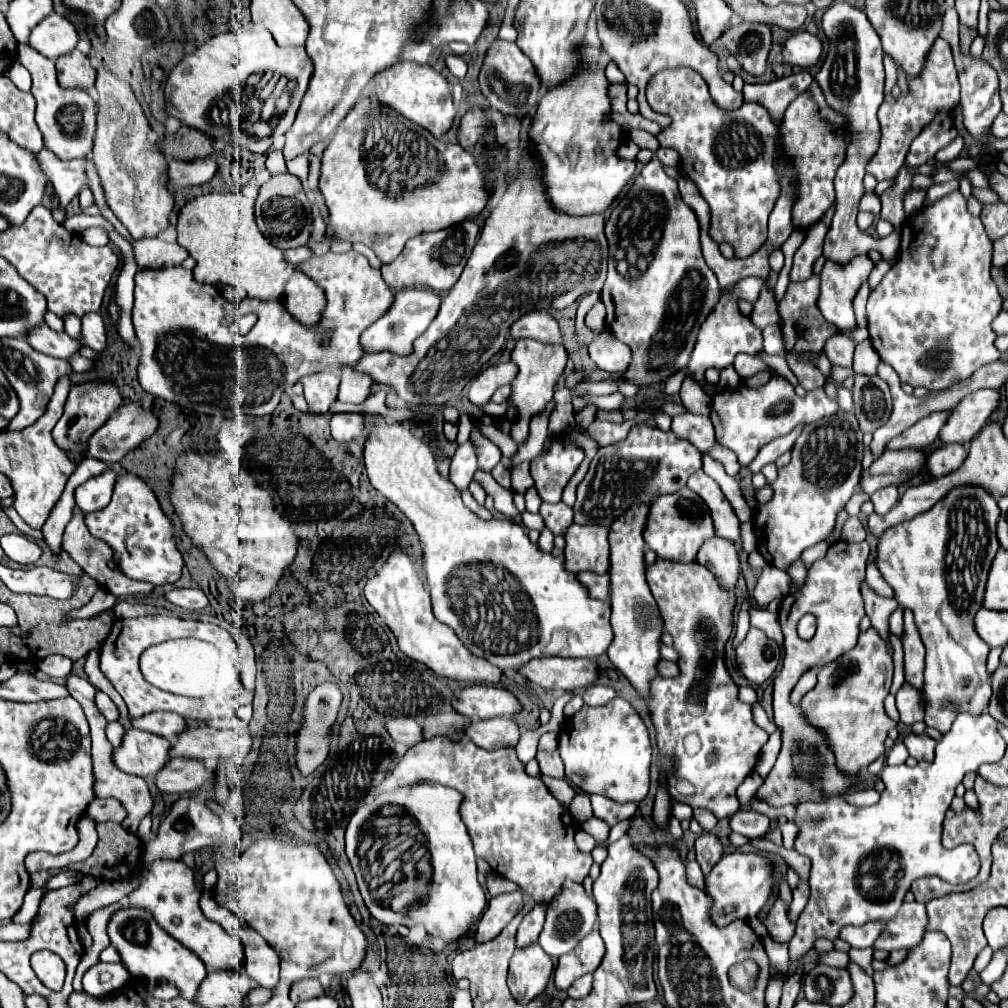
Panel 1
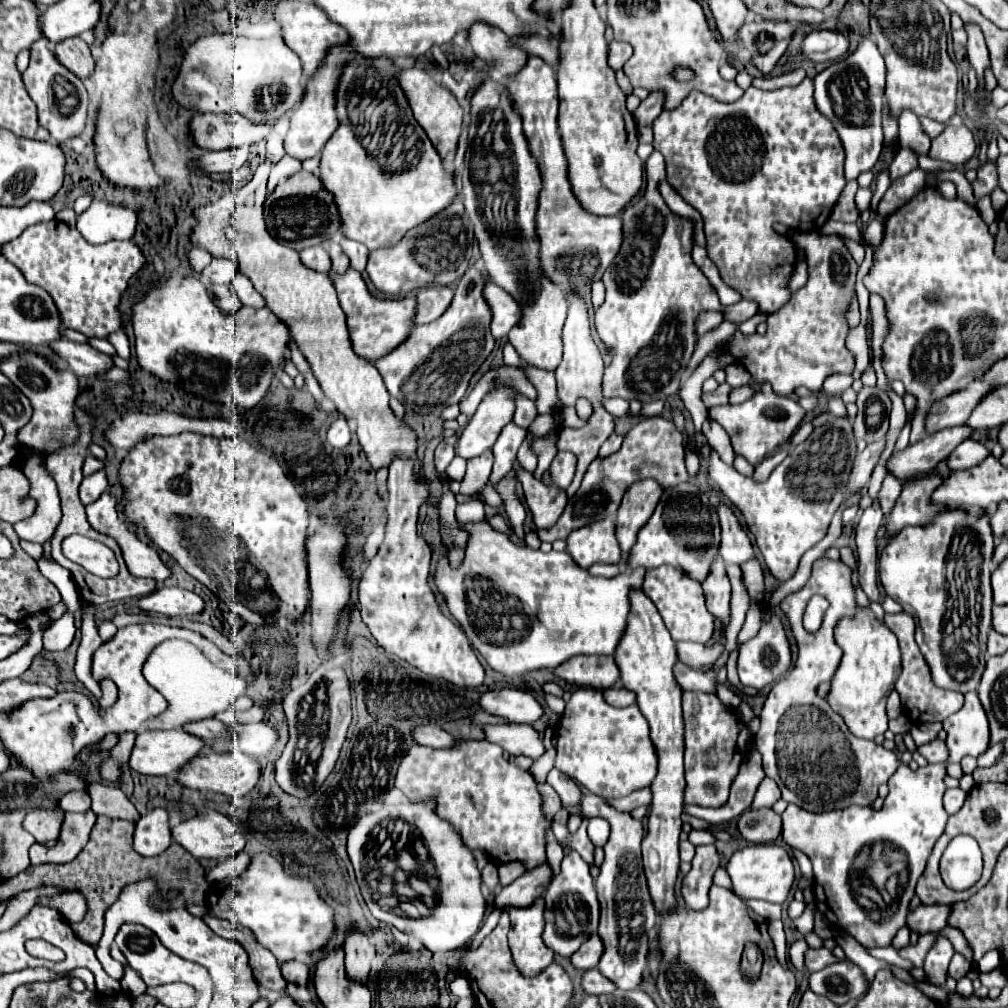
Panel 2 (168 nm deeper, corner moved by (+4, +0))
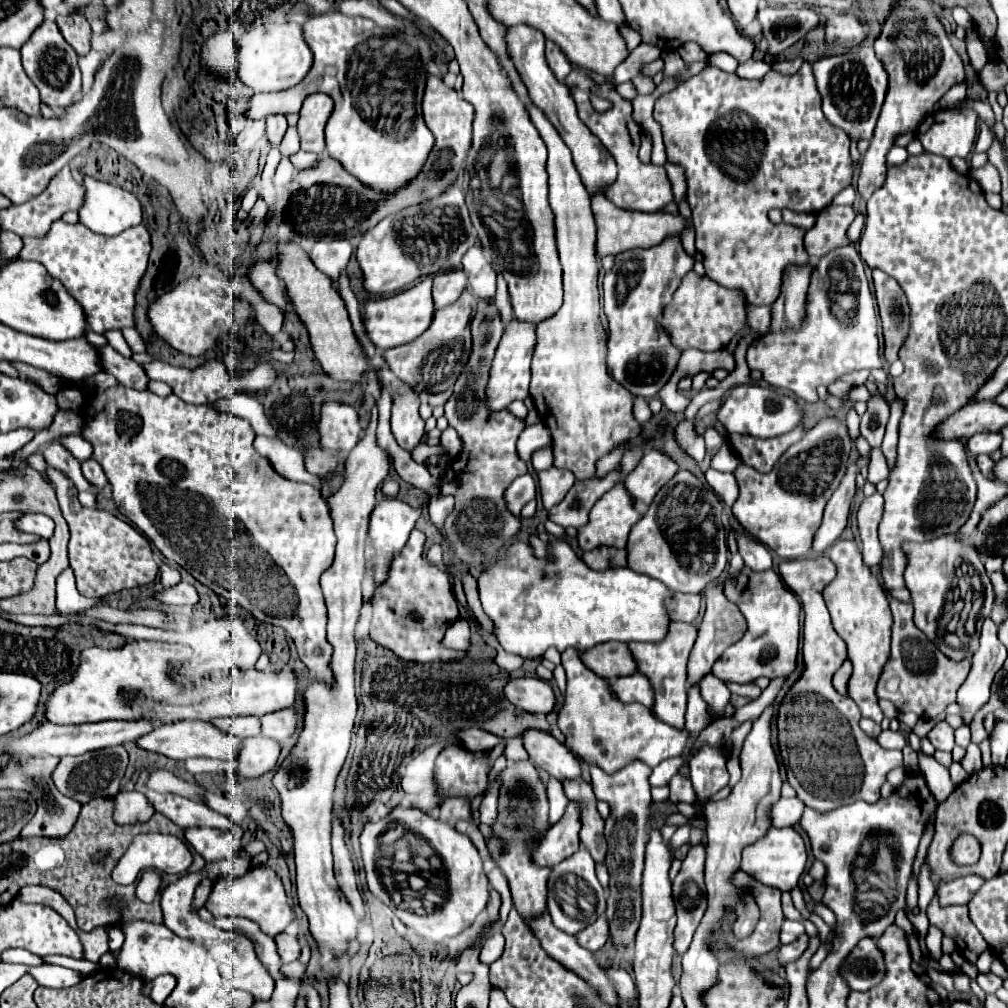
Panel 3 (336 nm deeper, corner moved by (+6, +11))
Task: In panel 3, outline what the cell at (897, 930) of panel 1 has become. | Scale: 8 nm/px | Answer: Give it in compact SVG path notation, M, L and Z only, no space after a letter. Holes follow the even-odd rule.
M962 877L952 883L940 885L940 889L936 889L936 897L940 905L944 907L946 905L966 905L972 899L972 893L976 893L976 889L980 889L982 883L984 883L982 877Z

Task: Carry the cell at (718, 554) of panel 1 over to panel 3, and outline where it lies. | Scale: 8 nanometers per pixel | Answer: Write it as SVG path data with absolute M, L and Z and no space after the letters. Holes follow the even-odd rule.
M710 585L706 589L706 613L702 617L702 623L698 627L698 639L692 647L690 653L690 661L688 661L688 683L700 683L700 679L710 673L716 657L720 657L720 653L724 653L724 649L732 643L736 643L746 629L746 621L740 613L740 609L730 603L724 595L724 587L722 585Z

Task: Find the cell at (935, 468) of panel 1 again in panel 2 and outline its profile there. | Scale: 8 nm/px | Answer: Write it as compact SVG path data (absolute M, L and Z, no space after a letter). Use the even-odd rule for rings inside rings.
M966 440L950 454L948 468L950 470L972 468L972 466L980 464L986 456L990 456L990 450L984 444L980 444L978 440Z

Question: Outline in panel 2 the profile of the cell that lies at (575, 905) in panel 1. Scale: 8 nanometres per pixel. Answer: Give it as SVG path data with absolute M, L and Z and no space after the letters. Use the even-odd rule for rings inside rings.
M578 852L564 856L562 870L546 888L544 900L546 900L546 930L544 930L546 946L560 956L572 956L580 948L580 944L586 942L590 934L598 930L600 920L600 904L596 898L594 880L588 872L588 864L582 860Z

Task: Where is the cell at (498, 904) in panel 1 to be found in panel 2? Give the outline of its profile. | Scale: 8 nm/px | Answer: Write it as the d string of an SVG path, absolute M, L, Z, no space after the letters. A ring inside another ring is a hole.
M540 864L534 872L524 872L512 884L504 886L496 896L496 906L528 906L538 896L544 894L546 886L552 880L550 864Z

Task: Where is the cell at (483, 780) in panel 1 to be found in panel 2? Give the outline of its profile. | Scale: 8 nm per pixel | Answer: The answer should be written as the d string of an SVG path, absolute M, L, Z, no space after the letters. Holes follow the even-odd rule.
M476 740L462 742L458 748L414 746L400 762L396 788L412 802L434 798L438 816L460 832L470 850L480 850L502 864L520 860L530 870L546 862L544 846L550 824L544 820L542 798L532 774L508 764L500 752L498 744Z

